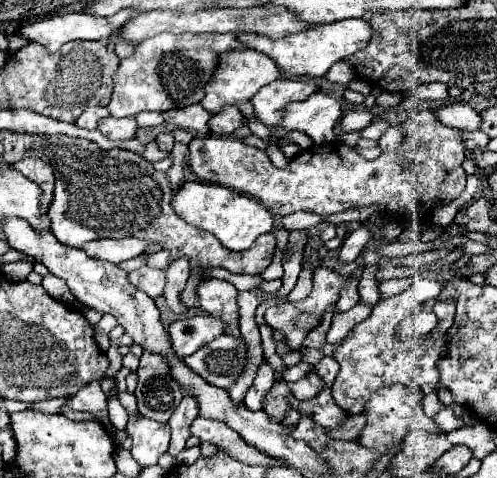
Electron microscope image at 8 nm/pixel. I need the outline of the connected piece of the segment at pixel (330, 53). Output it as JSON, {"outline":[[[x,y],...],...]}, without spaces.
{"outline":[[[342,19],[330,25],[316,25],[312,31],[302,31],[302,33],[292,33],[280,39],[272,39],[268,35],[256,35],[256,33],[242,33],[240,39],[244,39],[244,45],[248,49],[256,49],[264,55],[268,55],[270,59],[274,59],[274,63],[290,73],[290,75],[308,75],[308,77],[324,77],[328,73],[328,69],[336,63],[342,61],[350,55],[354,55],[356,51],[362,51],[368,47],[368,43],[372,41],[374,31],[370,29],[368,21],[364,19]]]}

